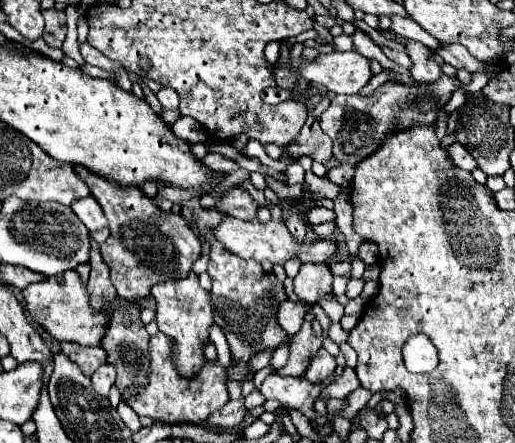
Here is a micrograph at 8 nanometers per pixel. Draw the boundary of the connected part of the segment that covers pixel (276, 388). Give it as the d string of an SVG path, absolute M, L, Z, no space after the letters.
M271 373L263 383L261 383L261 395L265 399L275 399L287 409L297 409L311 421L317 419L317 427L325 425L327 419L323 419L319 413L315 413L313 403L317 395L323 391L323 383L309 383L303 377L281 377L279 373Z

